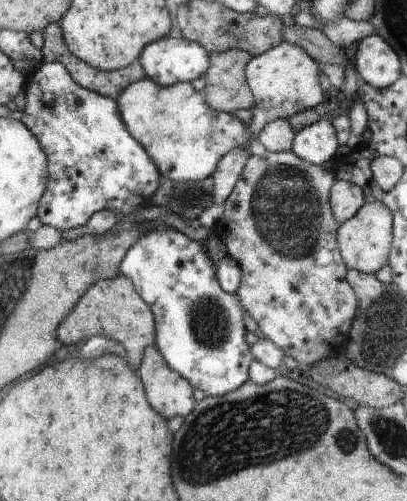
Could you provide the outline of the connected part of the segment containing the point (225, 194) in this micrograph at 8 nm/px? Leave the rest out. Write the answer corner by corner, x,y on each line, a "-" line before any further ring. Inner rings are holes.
234,149
219,162
217,172
211,176
215,180
217,205
223,204
233,193
250,156
249,149

